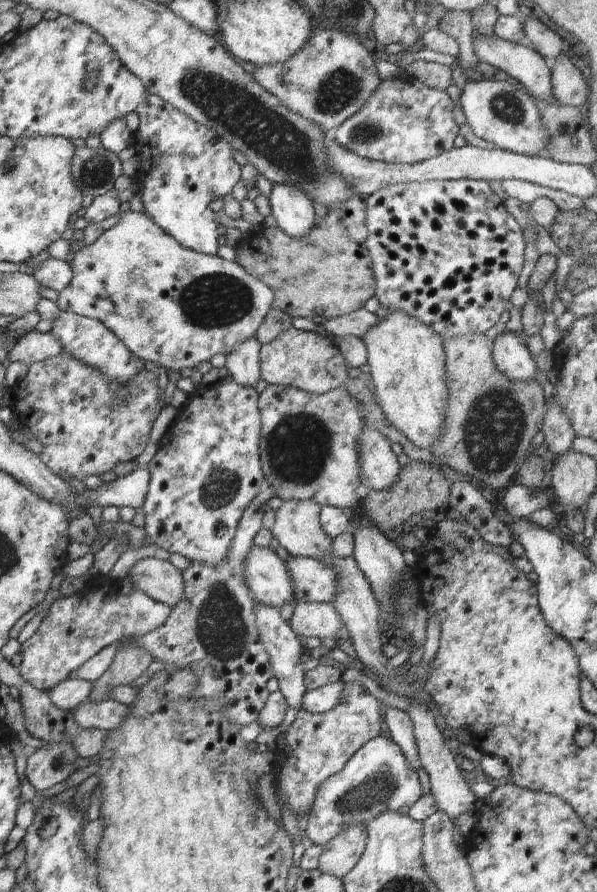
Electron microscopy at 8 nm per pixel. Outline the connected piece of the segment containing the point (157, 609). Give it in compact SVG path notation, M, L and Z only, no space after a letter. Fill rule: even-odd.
M104 575L89 576L84 588L55 600L36 634L21 644L19 654L22 664L17 672L33 688L49 691L110 644L154 631L171 613L170 607L156 602L138 588L133 587L130 594L121 595L118 582Z

